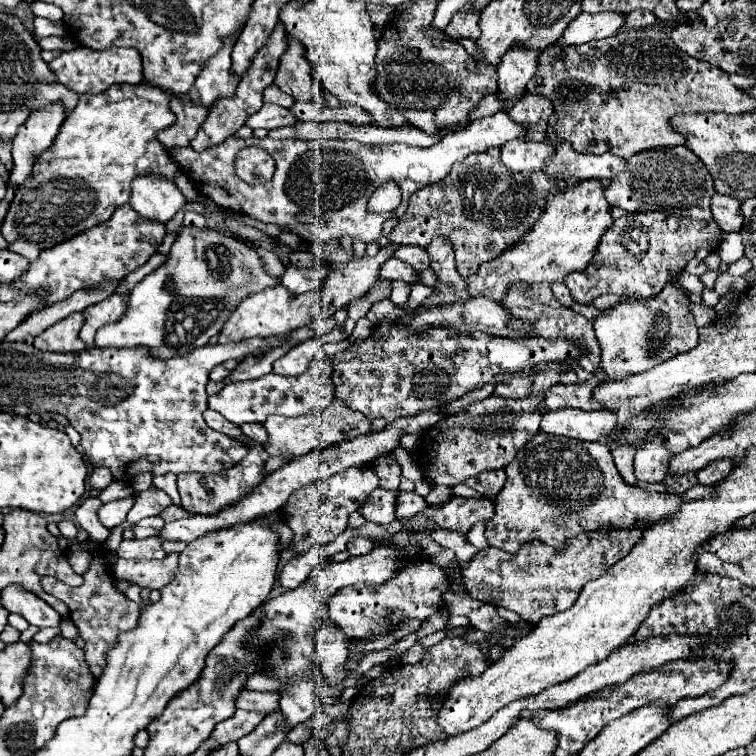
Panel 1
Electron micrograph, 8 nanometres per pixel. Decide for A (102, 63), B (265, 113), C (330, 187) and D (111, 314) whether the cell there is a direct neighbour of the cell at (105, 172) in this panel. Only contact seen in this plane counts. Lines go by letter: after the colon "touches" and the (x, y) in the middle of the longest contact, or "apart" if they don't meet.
A: touches (111, 86)
B: apart
C: touches (175, 161)
D: apart

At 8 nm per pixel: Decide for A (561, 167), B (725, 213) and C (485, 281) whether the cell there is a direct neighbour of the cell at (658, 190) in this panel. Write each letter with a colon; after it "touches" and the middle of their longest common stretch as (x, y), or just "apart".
A: touches (619, 172)
B: touches (710, 206)
C: touches (604, 196)

